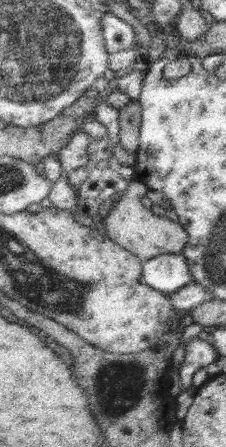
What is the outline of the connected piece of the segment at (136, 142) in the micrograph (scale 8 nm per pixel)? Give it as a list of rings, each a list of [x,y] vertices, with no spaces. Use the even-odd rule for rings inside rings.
[[[130,100],[118,110],[118,138],[122,148],[135,154],[141,144],[142,104],[138,100]]]

